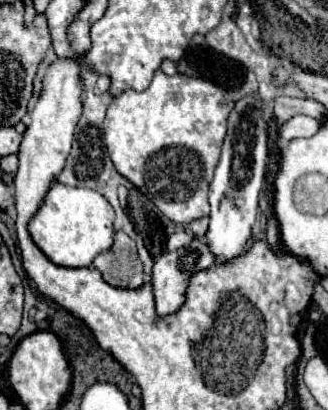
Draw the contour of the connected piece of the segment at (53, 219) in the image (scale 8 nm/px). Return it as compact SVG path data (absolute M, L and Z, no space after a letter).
M52 181L40 209L28 223L28 233L40 251L62 267L90 267L94 257L112 245L114 209L94 189L70 187Z

